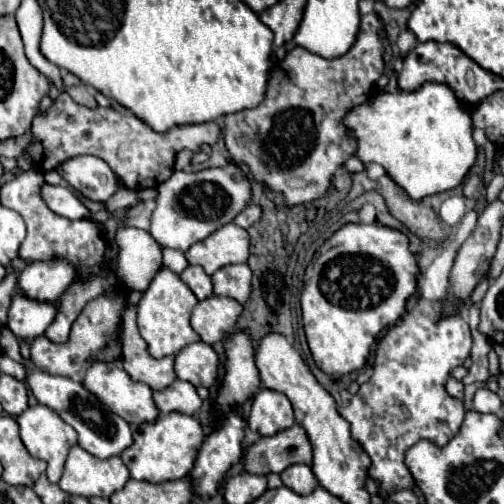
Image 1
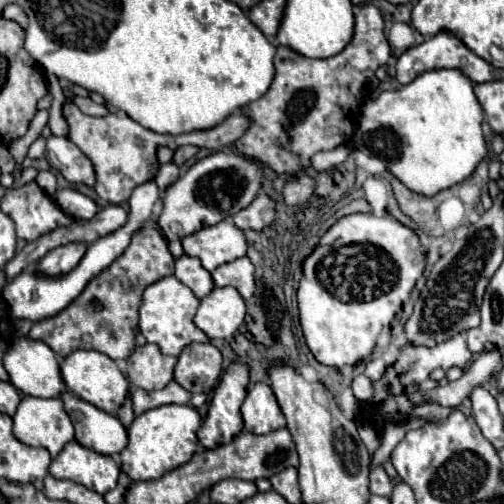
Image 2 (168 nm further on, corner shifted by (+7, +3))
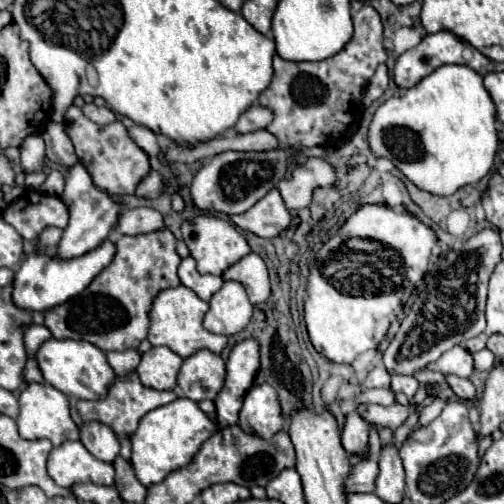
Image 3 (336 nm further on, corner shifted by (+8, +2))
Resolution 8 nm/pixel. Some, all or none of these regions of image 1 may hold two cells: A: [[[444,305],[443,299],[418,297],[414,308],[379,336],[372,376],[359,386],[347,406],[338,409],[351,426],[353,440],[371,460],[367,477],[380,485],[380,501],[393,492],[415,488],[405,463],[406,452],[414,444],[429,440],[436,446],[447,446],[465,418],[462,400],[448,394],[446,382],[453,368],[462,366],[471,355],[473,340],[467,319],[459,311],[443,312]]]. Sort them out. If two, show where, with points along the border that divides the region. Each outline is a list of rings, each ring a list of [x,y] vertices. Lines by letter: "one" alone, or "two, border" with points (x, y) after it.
A: one

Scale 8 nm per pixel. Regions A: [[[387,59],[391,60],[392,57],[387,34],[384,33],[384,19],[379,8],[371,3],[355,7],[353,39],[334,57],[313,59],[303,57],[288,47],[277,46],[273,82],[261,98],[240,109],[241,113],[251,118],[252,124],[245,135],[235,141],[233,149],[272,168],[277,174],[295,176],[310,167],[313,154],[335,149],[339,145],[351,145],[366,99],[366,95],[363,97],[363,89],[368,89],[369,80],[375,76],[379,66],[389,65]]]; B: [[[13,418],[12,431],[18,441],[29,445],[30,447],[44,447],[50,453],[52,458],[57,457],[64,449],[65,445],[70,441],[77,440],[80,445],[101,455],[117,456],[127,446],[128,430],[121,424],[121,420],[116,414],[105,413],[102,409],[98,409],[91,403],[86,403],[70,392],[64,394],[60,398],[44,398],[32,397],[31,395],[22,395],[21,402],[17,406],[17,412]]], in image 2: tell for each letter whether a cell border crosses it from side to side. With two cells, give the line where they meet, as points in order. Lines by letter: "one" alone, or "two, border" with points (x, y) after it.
A: one
B: two, border (60, 397), (73, 425), (75, 439)

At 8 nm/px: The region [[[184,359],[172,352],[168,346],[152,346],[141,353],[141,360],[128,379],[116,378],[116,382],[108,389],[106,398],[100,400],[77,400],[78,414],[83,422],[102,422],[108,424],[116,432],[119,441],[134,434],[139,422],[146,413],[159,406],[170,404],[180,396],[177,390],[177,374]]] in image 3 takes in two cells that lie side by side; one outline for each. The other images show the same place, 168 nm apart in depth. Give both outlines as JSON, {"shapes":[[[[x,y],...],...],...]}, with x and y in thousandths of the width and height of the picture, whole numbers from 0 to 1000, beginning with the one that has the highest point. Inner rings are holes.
{"shapes":[[[[302,687],[280,700],[268,742],[280,762],[306,774],[351,774],[351,742],[365,712],[333,687]]],[[[268,736],[260,738],[254,752],[230,750],[230,758],[214,772],[210,790],[198,794],[153,794],[149,798],[155,821],[159,821],[165,837],[202,837],[214,841],[230,857],[236,875],[246,867],[266,861],[274,851],[276,837],[290,819],[315,806],[337,802],[357,786],[353,774],[306,774],[306,770],[292,770],[280,762],[274,744]]]]}

